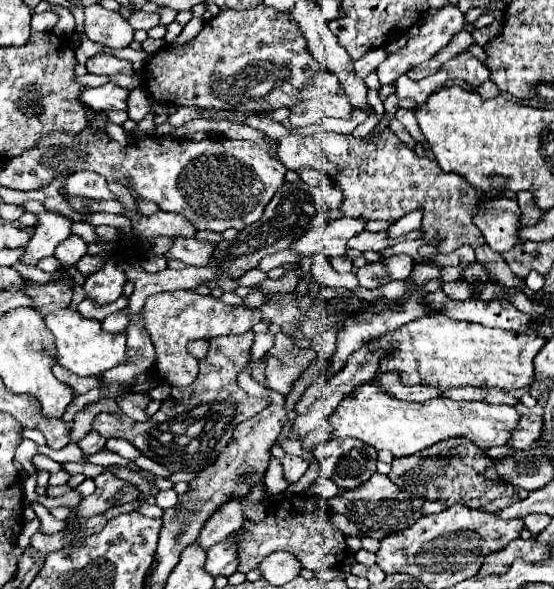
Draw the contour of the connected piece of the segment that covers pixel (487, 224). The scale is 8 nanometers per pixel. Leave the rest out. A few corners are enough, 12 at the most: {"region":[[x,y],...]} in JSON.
{"region":[[516,199],[488,201],[476,225],[492,251],[520,243]]}

